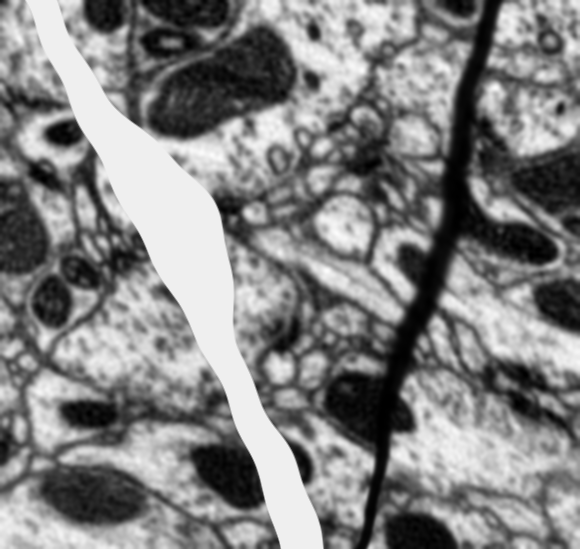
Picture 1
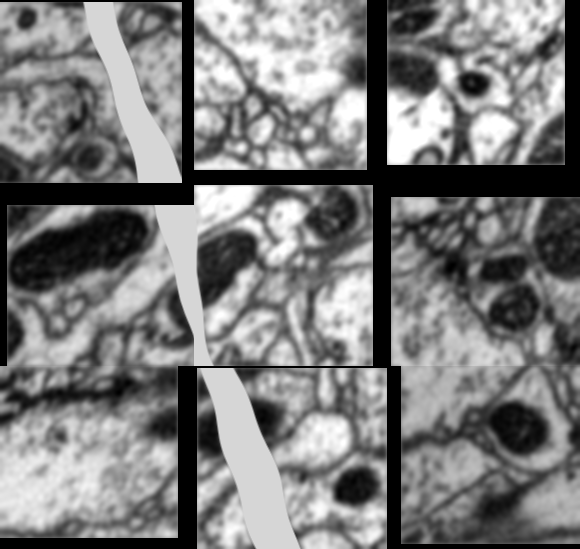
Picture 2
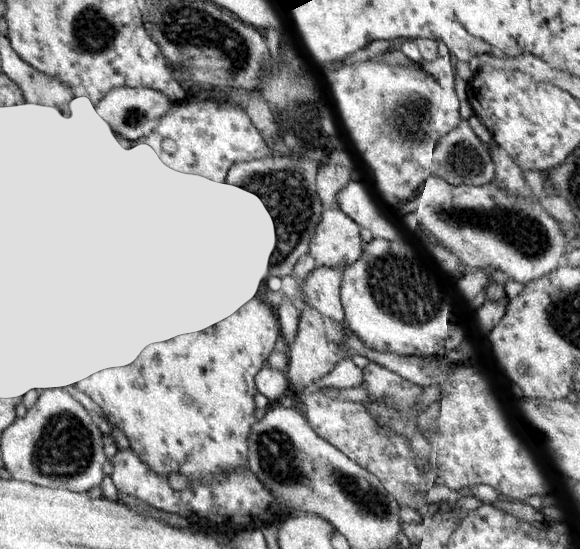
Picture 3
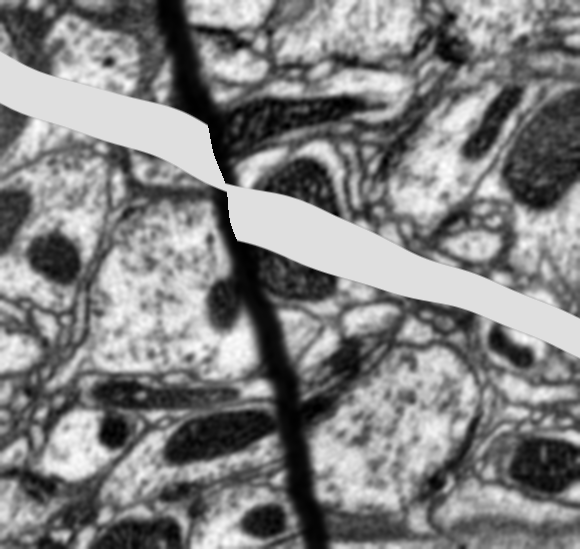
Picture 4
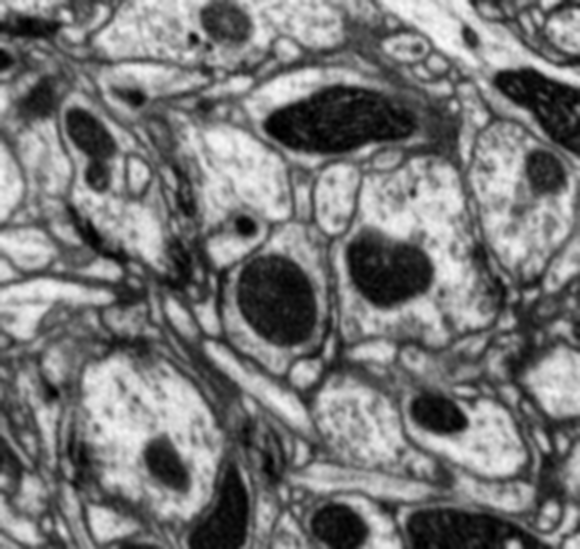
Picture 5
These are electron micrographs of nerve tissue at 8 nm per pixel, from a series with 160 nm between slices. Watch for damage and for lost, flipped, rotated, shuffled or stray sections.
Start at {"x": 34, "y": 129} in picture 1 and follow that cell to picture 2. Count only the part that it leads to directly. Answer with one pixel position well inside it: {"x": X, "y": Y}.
{"x": 475, "y": 86}

